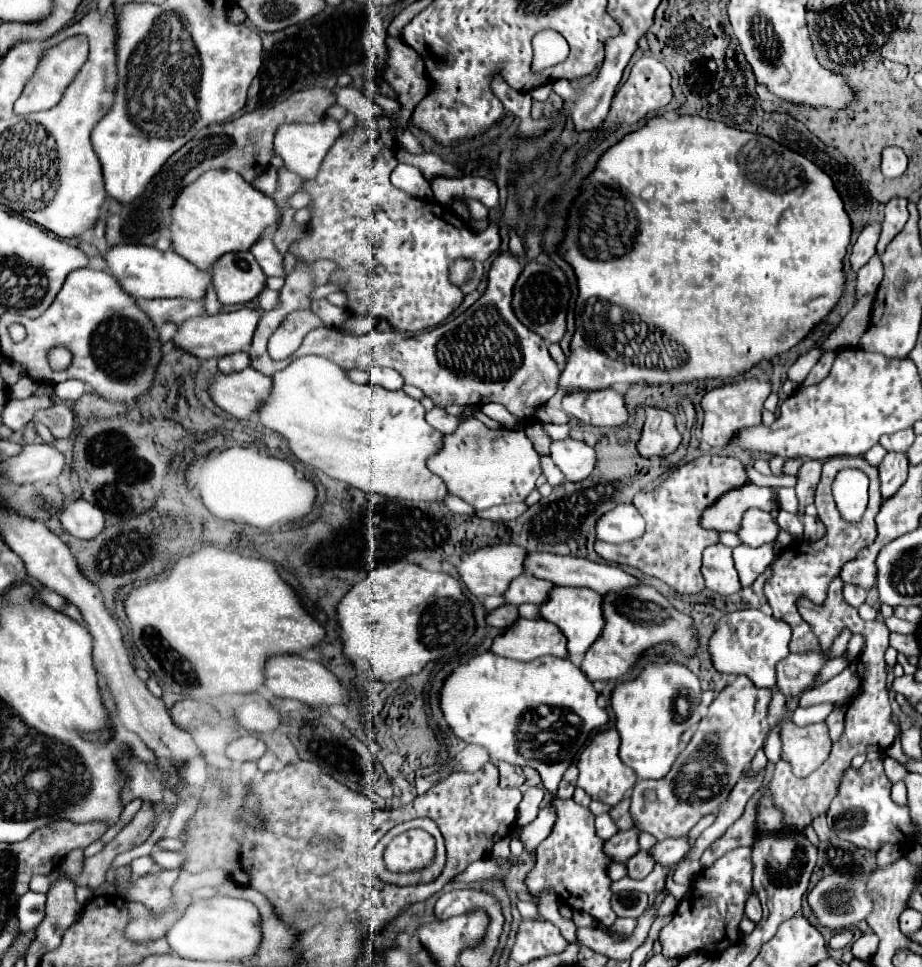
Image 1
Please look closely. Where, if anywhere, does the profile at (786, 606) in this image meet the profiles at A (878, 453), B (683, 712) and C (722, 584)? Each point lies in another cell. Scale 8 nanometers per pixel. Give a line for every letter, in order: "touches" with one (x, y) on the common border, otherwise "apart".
A: touches (867, 462)
B: apart
C: apart

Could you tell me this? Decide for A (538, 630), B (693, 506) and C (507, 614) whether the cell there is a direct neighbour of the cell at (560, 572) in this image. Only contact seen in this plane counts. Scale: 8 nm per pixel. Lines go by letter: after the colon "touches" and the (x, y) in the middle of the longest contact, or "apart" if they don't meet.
A: apart
B: touches (615, 564)
C: apart

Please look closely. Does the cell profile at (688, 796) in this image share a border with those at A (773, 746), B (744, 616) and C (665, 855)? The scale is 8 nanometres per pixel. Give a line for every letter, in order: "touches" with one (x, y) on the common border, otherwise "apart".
A: touches (768, 735)
B: touches (754, 682)
C: touches (671, 837)

